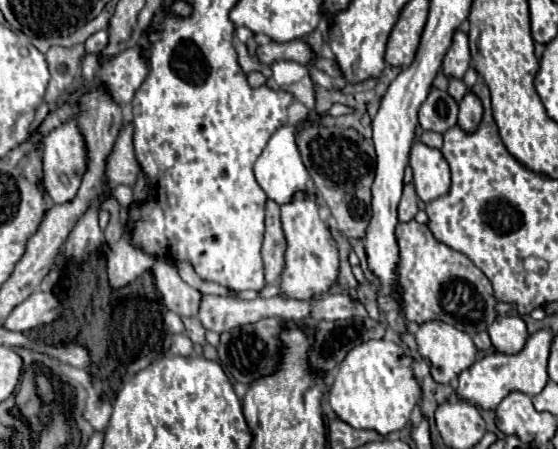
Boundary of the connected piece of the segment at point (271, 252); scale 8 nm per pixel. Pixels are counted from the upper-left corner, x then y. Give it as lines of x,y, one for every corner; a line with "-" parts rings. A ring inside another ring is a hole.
274,201
266,203
266,233
262,245
264,269
270,269
266,275
266,283
272,285
278,281
284,269
284,253
286,253
286,237
280,225
280,207

